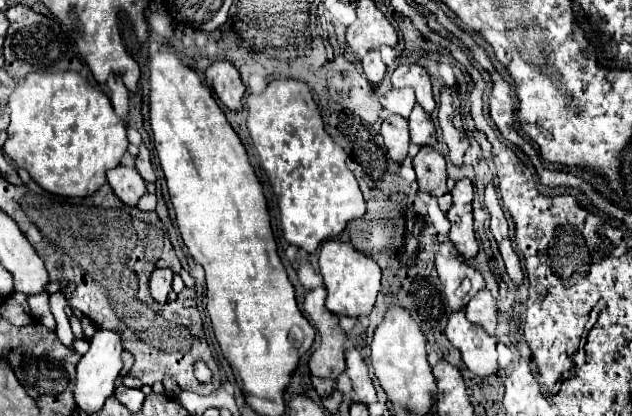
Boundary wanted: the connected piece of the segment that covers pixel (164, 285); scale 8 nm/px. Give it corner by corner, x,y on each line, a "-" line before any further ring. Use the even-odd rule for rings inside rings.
157,269
157,271
151,273
149,289
151,289
151,297
157,303
165,303
167,301
167,295
171,291
171,279
173,279
173,273
169,269

